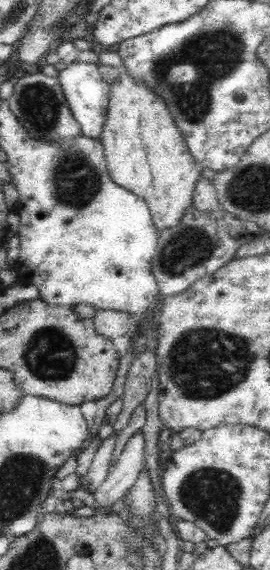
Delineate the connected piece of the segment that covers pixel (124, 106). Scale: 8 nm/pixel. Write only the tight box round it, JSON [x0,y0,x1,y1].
[100,66,204,232]

